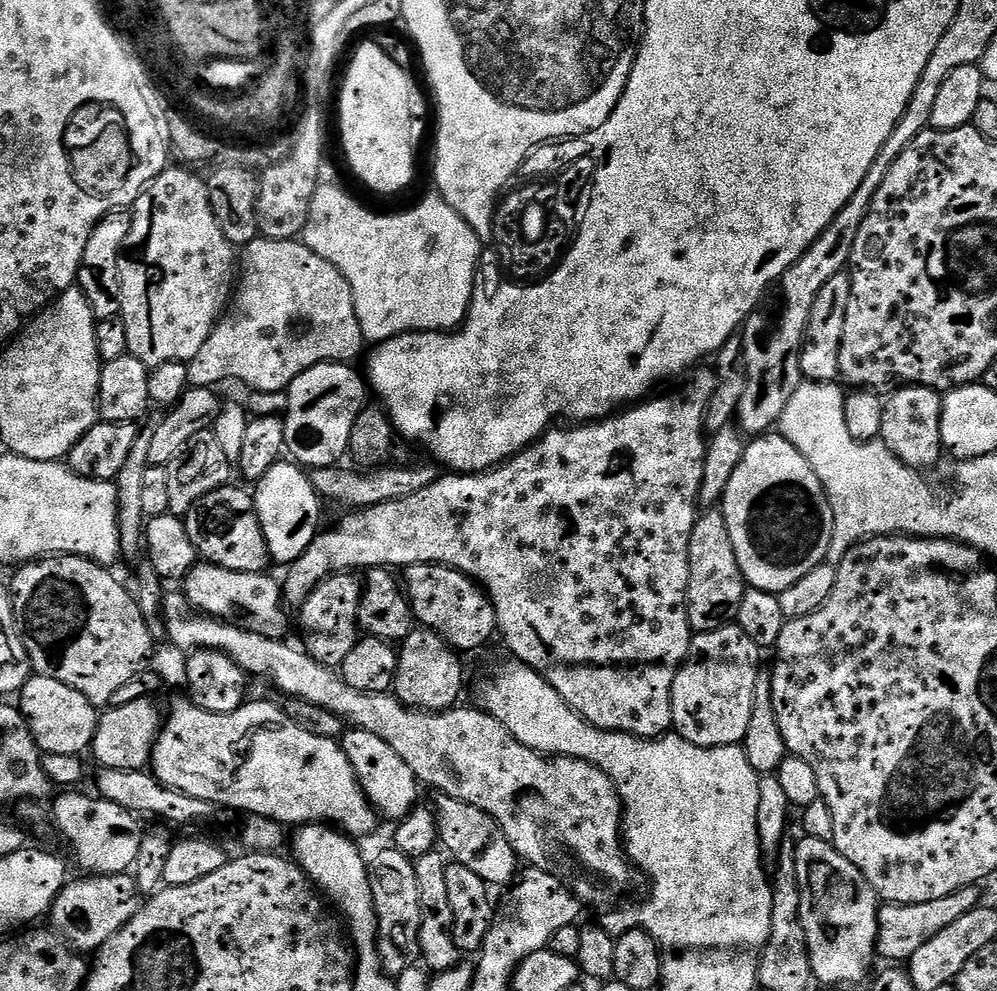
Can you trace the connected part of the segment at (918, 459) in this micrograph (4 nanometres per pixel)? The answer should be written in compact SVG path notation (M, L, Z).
M909 384L895 389L885 399L882 410L882 430L879 439L908 468L925 470L939 462L944 452L942 442L942 410L944 397L937 389Z

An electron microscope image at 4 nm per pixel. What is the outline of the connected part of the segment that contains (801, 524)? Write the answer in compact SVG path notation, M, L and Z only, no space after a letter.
M765 434L753 439L745 447L742 462L738 462L738 470L734 470L734 478L730 478L730 486L726 486L726 490L724 491L722 511L726 518L726 530L730 530L730 542L734 542L734 555L738 558L738 566L742 570L744 583L748 588L757 588L760 591L779 594L782 590L786 590L786 586L794 586L794 582L798 582L798 578L804 577L809 570L814 570L814 566L827 561L832 527L834 526L834 514L828 501L828 495L818 478L818 474L814 474L810 462L806 462L806 458L802 458L799 450L785 436Z

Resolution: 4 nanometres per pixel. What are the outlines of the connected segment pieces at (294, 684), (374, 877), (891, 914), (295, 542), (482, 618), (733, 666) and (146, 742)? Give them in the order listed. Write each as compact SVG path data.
M176 590L176 592L169 591L164 598L163 617L167 628L167 639L171 644L178 647L185 654L191 653L193 650L211 650L219 652L225 656L230 656L243 672L249 677L265 676L268 680L273 680L278 687L284 691L285 697L297 696L306 702L314 702L314 706L322 706L322 710L330 710L330 714L338 714L340 720L347 722L353 728L361 728L370 734L378 734L378 738L382 738L382 742L387 742L393 750L402 757L406 762L406 766L410 766L410 770L414 770L416 779L420 781L421 785L432 788L437 788L437 793L449 796L455 800L464 800L468 804L478 806L478 810L486 810L486 814L490 814L502 826L502 830L506 834L506 838L510 838L510 846L514 846L516 855L520 857L521 861L527 862L531 867L542 870L546 874L556 876L558 879L564 881L564 885L571 890L576 897L579 898L585 905L588 904L608 904L604 906L612 906L617 902L623 901L624 896L636 884L636 876L638 877L637 869L634 867L631 860L628 858L628 853L624 850L624 842L622 839L622 803L620 801L620 794L616 789L616 784L604 773L600 768L595 768L594 765L588 764L584 760L575 760L572 756L546 756L533 750L522 746L522 742L518 742L518 738L514 738L514 734L510 734L510 730L506 730L506 726L502 726L502 722L498 722L490 715L490 713L476 708L463 708L457 706L449 708L447 712L421 712L414 708L407 708L407 706L397 700L395 695L384 693L360 693L352 686L348 685L341 673L335 668L327 668L318 662L314 662L314 658L310 658L307 652L301 650L299 647L291 648L288 642L284 640L275 640L274 638L266 638L262 634L254 634L245 628L239 628L233 624L225 624L223 620L214 620L203 614L194 614L194 609L189 604L188 599L184 597L183 591Z
M388 846L385 852L371 857L368 877L378 918L380 939L376 941L376 945L380 951L382 966L390 974L405 972L420 960L420 923L424 913L413 857Z
M971 884L954 894L946 894L946 898L937 898L935 902L914 902L913 904L881 903L878 918L878 934L876 935L876 955L884 962L907 962L911 956L930 938L942 934L946 926L951 926L962 914L970 914L970 910L981 907L981 889Z
M281 462L270 466L266 478L262 478L255 485L254 499L269 557L275 563L277 560L281 566L292 564L308 549L310 542L314 542L322 528L320 525L322 501L314 490L311 475L295 462Z
M415 564L403 569L402 583L412 604L412 615L415 616L417 625L426 627L431 632L437 632L457 653L476 652L492 635L494 637L497 635L496 611L491 598L466 574L448 568L445 564Z
M736 622L718 630L695 633L688 648L688 657L678 670L672 687L672 728L675 735L703 748L743 745L746 730L750 727L750 710L754 710L754 686L762 671L760 655L762 649L750 640L750 636Z
M128 700L119 704L105 707L99 713L91 755L96 755L96 764L101 768L143 772L152 762L152 751L162 727L162 708L160 712L159 706L152 700Z

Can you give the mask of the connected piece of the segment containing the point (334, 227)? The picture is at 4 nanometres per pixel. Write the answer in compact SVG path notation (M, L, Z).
M324 182L316 189L314 198L310 202L310 214L302 233L302 242L307 248L314 250L314 254L326 258L326 262L334 265L346 278L346 282L350 282L350 290L354 298L354 310L358 314L358 322L362 326L365 341L389 340L395 336L401 336L404 332L446 332L455 330L468 317L468 308L472 304L472 287L476 285L476 269L480 267L480 254L482 251L480 237L477 229L470 227L445 200L440 199L439 195L431 195L426 197L421 204L414 205L409 212L400 212L397 216L379 216L378 213L363 208L354 197L347 196L342 189Z

